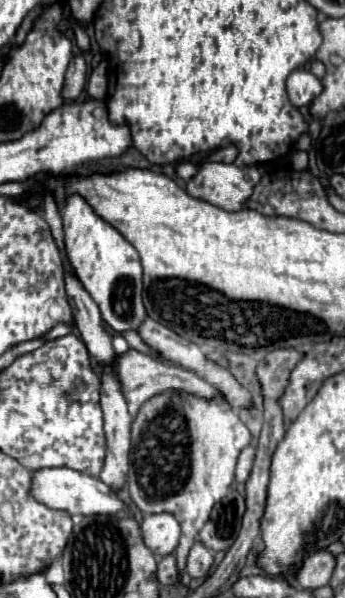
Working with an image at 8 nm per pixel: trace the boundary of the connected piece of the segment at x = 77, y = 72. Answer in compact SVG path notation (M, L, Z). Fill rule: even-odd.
M73 59L69 63L67 75L65 75L65 83L63 83L63 91L61 91L65 103L75 101L79 97L79 93L85 87L85 79L87 79L87 65L85 65L85 61L83 59Z

